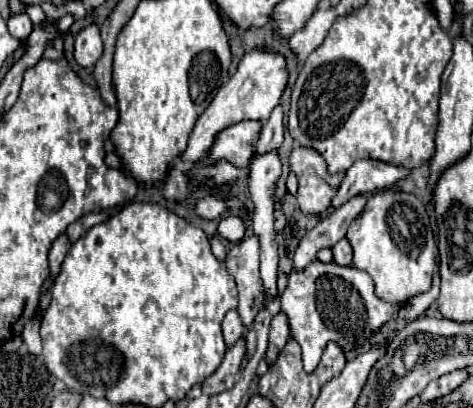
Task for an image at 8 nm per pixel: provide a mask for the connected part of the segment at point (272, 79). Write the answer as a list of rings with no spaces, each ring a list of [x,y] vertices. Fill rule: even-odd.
[[[255,47],[243,55],[243,59],[237,65],[235,75],[217,91],[211,105],[205,109],[205,113],[197,119],[195,129],[189,137],[189,145],[183,153],[183,161],[197,163],[205,159],[215,133],[219,133],[223,127],[229,127],[231,123],[239,123],[243,119],[255,119],[255,121],[267,121],[267,115],[271,109],[279,103],[285,87],[289,81],[287,61],[281,53],[269,49],[269,47]]]

